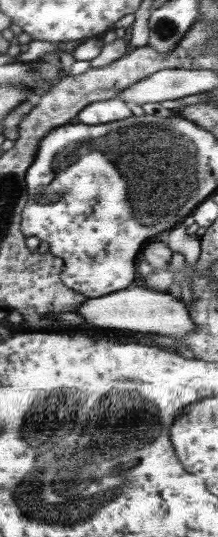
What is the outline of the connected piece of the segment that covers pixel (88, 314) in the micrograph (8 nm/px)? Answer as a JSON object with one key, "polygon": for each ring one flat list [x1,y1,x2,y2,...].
{"polygon":[[127,287,123,291,114,291,95,299,80,303,73,313,78,313,85,320,84,326,95,329,115,328,131,329,131,331,143,331,147,334,163,334,176,338,189,335,196,329,196,323,191,319,187,307,179,298,175,298,169,292,161,293,149,290,145,287]]}

